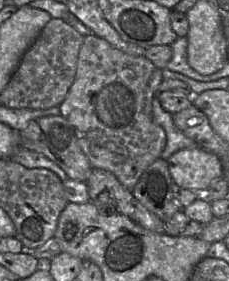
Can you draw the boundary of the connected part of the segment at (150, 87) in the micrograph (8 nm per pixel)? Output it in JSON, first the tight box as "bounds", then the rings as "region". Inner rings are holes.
{"bounds":[59,35,167,190],"region":[[[86,35],[83,38],[82,45],[79,50],[77,68],[74,81],[65,97],[63,102],[59,105],[61,115],[69,122],[71,126],[74,127],[78,134],[79,145],[83,150],[84,154],[87,156],[91,166],[93,168],[98,168],[111,172],[119,182],[128,190],[132,190],[133,187],[138,182],[144,171],[158,158],[166,146],[167,138],[164,129],[156,124],[153,120],[152,115],[152,101],[155,97],[155,93],[158,90],[160,83],[163,80],[162,69],[156,67],[152,61],[150,61],[146,56],[134,56],[122,52],[121,50],[113,47],[106,40],[92,35]]]}

